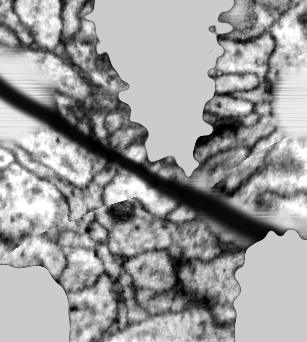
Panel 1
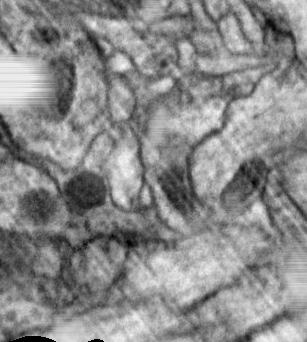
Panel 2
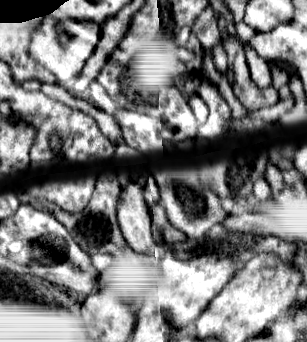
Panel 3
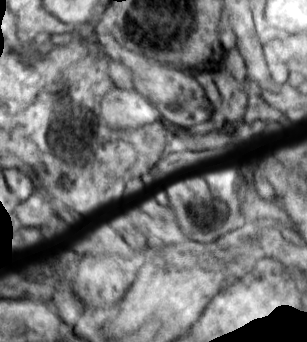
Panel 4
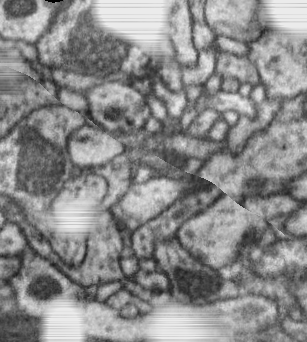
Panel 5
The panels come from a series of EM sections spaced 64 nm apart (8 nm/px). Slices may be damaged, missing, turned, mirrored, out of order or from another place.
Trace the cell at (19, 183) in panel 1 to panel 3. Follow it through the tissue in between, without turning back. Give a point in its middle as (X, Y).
(33, 244)

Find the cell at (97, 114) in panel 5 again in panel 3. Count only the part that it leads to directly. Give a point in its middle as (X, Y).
(166, 111)

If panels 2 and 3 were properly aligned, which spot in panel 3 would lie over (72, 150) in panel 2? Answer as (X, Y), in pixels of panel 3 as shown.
(77, 189)

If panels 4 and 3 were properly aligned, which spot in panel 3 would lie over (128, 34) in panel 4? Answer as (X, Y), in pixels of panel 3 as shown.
(122, 92)

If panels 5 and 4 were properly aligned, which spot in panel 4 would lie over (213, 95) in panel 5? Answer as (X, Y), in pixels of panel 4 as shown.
(276, 92)

